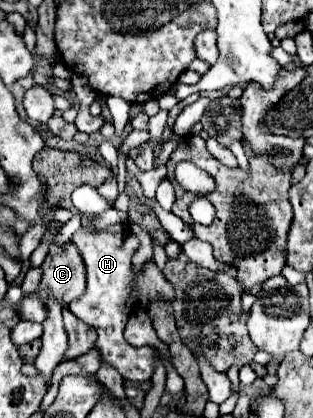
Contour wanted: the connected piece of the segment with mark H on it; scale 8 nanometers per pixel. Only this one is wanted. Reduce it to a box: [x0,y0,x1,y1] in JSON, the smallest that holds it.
[68,223,154,383]

